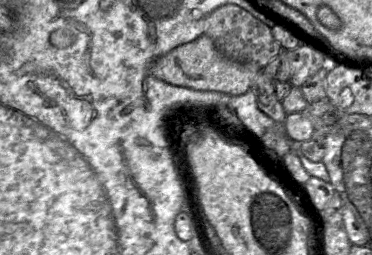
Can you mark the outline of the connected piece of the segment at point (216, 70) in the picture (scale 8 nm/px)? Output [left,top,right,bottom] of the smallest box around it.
[150,35,263,96]

